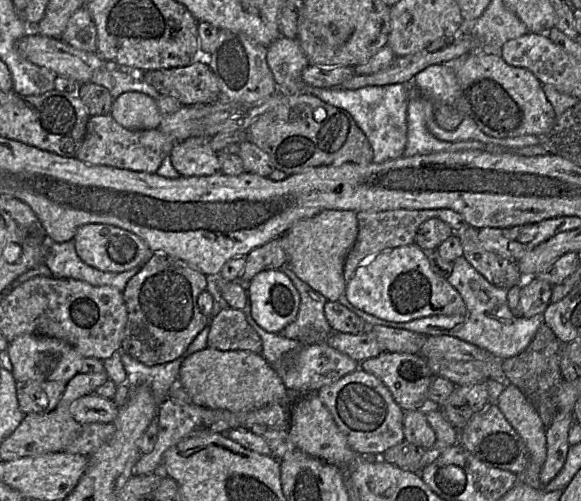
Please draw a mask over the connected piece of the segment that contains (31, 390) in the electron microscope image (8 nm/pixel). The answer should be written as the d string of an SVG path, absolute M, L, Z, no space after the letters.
M60 381L16 382L16 397L20 410L25 414L45 414L58 404L65 384Z

